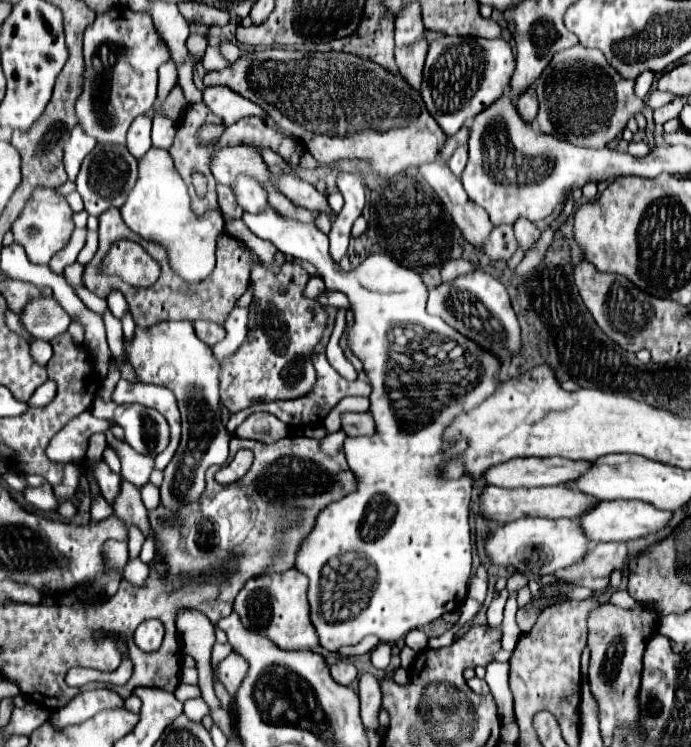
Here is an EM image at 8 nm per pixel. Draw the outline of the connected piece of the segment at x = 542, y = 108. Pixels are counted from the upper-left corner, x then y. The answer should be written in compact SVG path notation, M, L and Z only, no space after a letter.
M565 49L551 59L539 77L537 125L543 133L579 147L605 147L643 109L643 101L635 97L633 85L635 81L623 79L599 49Z

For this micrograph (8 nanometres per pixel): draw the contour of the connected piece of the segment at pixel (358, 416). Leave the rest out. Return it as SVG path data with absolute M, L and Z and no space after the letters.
M345 413L343 415L343 431L349 437L359 437L359 435L371 435L375 433L375 421L367 413Z

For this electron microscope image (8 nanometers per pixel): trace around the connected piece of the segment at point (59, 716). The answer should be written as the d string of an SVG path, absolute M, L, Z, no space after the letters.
M93 689L79 693L69 705L51 713L51 725L55 729L65 729L75 723L83 723L89 717L97 715L105 709L121 709L123 699L109 689Z

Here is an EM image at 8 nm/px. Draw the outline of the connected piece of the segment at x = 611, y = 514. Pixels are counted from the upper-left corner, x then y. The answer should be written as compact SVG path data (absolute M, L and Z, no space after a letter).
M615 499L615 501L601 501L597 507L593 507L589 513L581 517L581 527L587 537L593 541L633 541L651 533L657 533L665 529L671 521L673 513L671 511L661 511L645 501L625 501L625 499Z

